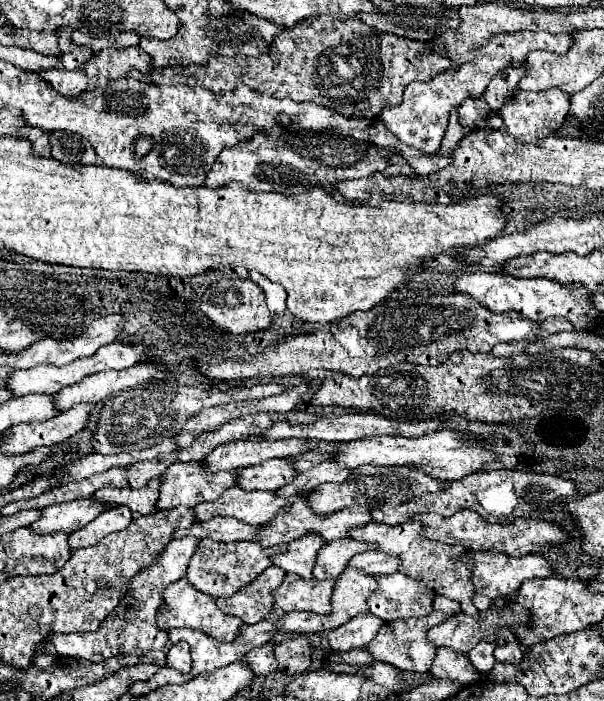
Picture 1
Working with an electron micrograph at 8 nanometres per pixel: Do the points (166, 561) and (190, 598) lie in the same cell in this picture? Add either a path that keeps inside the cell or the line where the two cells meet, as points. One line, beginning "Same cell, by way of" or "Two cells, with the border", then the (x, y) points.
Two cells, with the border (169, 631), (164, 631), (158, 625), (158, 615), (161, 606), (164, 604), (163, 592), (169, 584), (175, 583), (184, 577)

